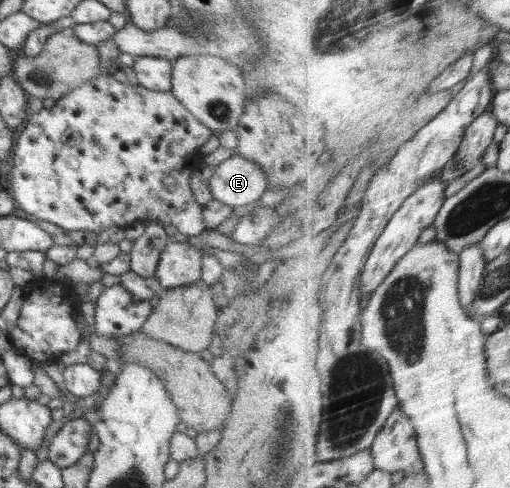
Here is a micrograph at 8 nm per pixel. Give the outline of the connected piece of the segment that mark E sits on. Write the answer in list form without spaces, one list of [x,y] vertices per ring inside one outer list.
[[[232,156],[214,170],[209,185],[211,195],[214,200],[229,205],[232,210],[259,201],[268,190],[265,173],[243,156]]]

